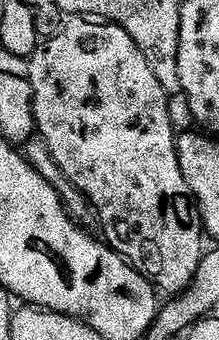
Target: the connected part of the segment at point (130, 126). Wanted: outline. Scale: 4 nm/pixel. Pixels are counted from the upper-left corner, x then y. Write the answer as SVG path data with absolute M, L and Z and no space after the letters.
M72 18L69 20L72 21L57 36L50 37L48 41L45 39L39 45L26 64L28 66L26 75L32 84L32 109L36 115L36 132L45 140L45 144L49 148L54 162L61 168L62 174L91 204L95 219L98 222L100 219L100 224L104 227L102 236L108 247L113 248L133 268L137 268L143 276L148 277L161 293L168 292L169 297L178 296L188 289L200 265L202 227L196 200L192 196L190 186L186 184L186 180L182 176L182 169L179 166L179 154L176 153L178 132L172 129L172 112L168 109L170 93L164 89L162 82L158 82L158 78L154 78L154 70L150 70L150 62L146 62L142 50L136 45L134 38L130 38L130 34L126 34L126 30L122 30L122 26L97 22L92 18Z

